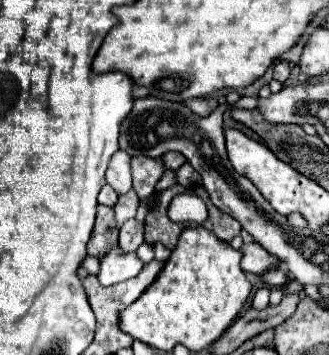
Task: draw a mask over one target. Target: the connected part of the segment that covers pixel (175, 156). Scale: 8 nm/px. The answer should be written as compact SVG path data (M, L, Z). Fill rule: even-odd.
M170 151L170 153L162 155L162 161L164 161L166 169L172 169L172 171L176 171L180 165L184 165L184 161L186 161L186 159L184 159L180 153L176 153L176 151Z

